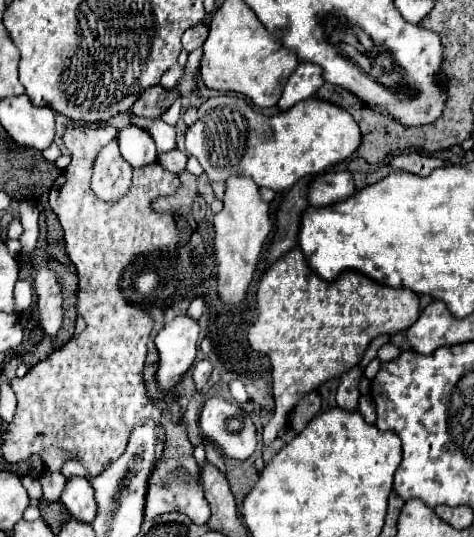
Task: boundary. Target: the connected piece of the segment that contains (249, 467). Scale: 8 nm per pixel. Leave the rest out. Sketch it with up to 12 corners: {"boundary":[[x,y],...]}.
{"boundary":[[226,459],[226,479],[236,501],[258,479],[254,459]]}

